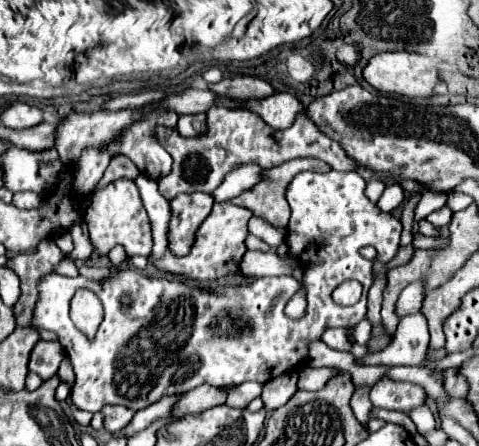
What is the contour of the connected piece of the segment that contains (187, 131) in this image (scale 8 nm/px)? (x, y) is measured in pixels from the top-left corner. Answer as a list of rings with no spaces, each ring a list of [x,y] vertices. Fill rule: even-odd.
[[[206,113],[180,115],[176,129],[182,137],[198,137],[198,135],[206,133]]]

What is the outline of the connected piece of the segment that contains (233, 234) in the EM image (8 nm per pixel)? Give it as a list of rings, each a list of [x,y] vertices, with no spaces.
[[[230,201],[216,203],[212,207],[212,213],[206,217],[206,221],[196,231],[196,243],[190,249],[190,253],[184,257],[176,257],[170,251],[166,251],[166,255],[162,259],[154,261],[156,267],[162,271],[168,271],[168,273],[174,273],[174,275],[184,275],[188,279],[196,279],[196,281],[216,281],[216,279],[230,275],[232,271],[238,269],[240,259],[246,253],[244,241],[248,235],[250,217],[252,217],[252,213],[246,207],[238,207]]]

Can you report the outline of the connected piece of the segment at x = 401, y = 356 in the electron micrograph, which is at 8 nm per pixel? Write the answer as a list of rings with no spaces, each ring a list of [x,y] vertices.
[[[420,311],[406,315],[398,323],[392,343],[380,351],[358,359],[360,365],[424,365],[428,363],[428,323]]]

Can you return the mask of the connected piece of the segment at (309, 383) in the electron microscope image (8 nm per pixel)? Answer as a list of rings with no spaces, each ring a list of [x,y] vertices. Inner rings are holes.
[[[308,367],[298,377],[298,389],[302,389],[302,391],[320,391],[326,385],[326,381],[332,379],[334,375],[336,375],[336,369],[332,369],[332,367],[320,367],[320,369]]]

